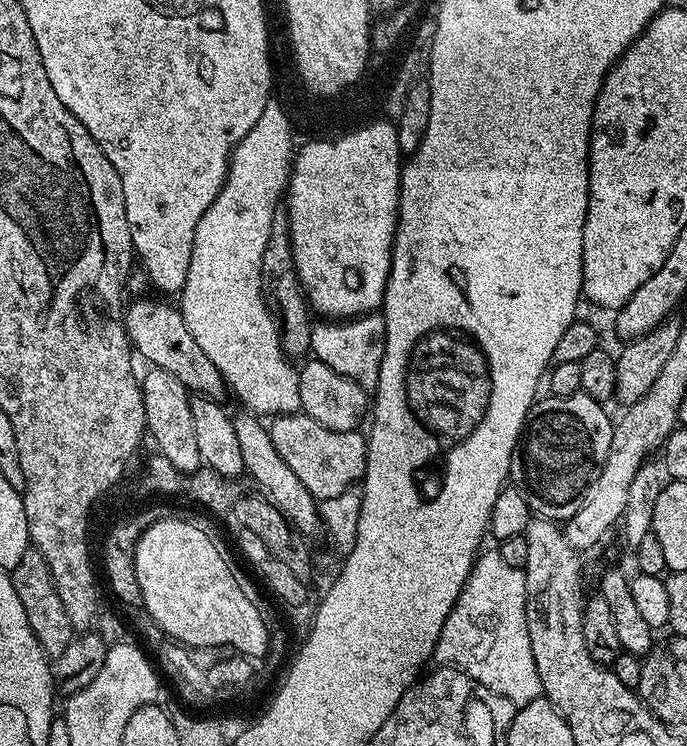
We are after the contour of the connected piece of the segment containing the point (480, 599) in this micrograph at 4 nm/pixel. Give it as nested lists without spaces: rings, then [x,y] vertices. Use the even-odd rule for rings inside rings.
[[[499,550],[481,551],[460,592],[458,602],[450,610],[442,626],[434,653],[435,663],[459,668],[461,672],[474,678],[474,682],[486,686],[486,690],[494,690],[494,694],[502,694],[502,698],[506,698],[517,708],[541,699],[544,696],[544,687],[542,678],[538,678],[538,666],[534,664],[534,650],[530,646],[530,630],[526,624],[527,601],[524,569],[509,566],[502,559]]]

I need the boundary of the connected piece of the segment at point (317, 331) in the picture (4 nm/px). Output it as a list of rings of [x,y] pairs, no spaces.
[[[379,311],[351,318],[317,319],[310,330],[310,352],[315,359],[326,362],[330,370],[358,382],[362,390],[375,393],[378,386],[378,370],[382,370],[382,354],[386,338],[386,322]]]

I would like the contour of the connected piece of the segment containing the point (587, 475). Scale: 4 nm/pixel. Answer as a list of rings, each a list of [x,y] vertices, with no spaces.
[[[585,392],[545,397],[537,399],[528,411],[508,475],[537,517],[566,522],[582,506],[586,490],[600,473],[606,454],[610,454],[614,420],[608,417],[605,405]]]

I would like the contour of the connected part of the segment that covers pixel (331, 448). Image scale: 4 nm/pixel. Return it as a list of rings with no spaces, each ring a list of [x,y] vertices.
[[[300,412],[280,414],[273,424],[267,425],[270,438],[274,442],[274,450],[294,470],[294,474],[310,490],[317,502],[338,498],[346,489],[363,481],[366,470],[366,454],[368,441],[359,431],[335,432],[322,422],[314,422],[314,418]]]

